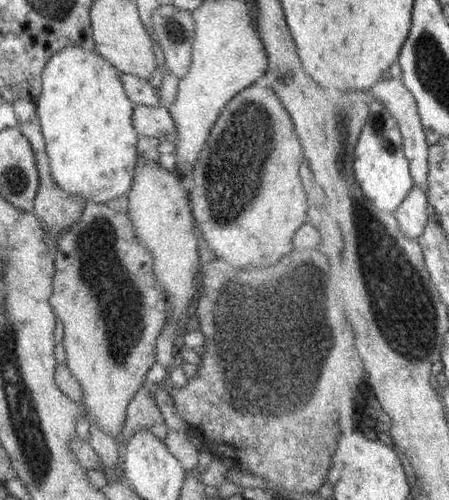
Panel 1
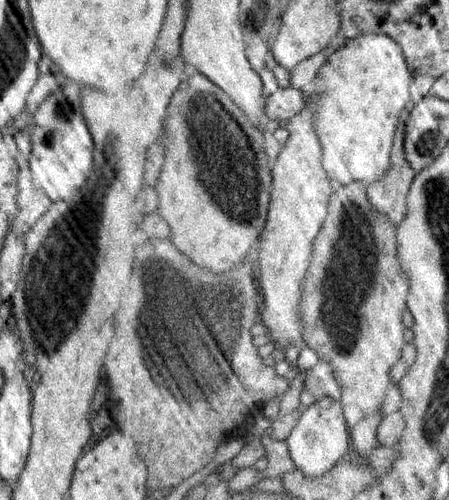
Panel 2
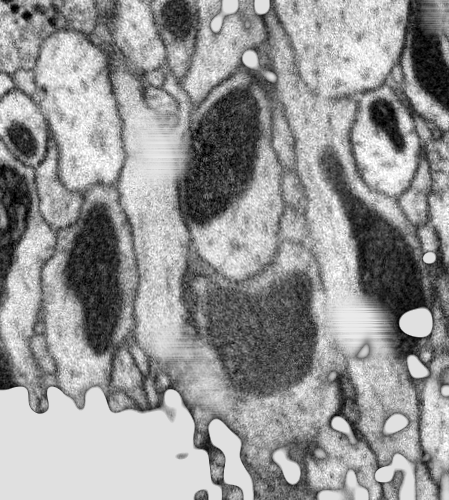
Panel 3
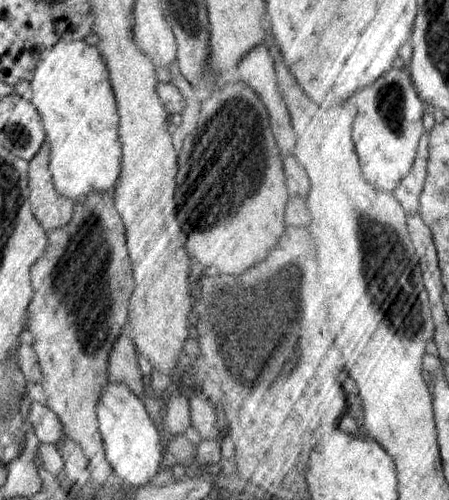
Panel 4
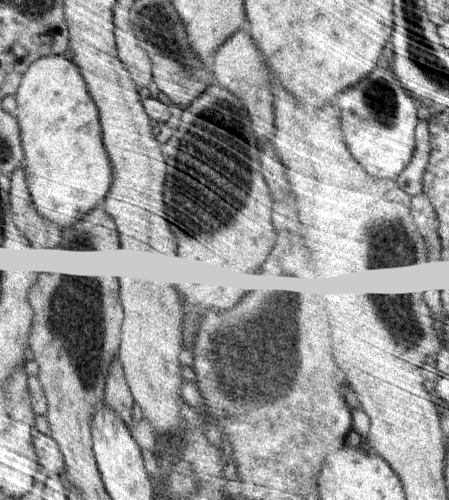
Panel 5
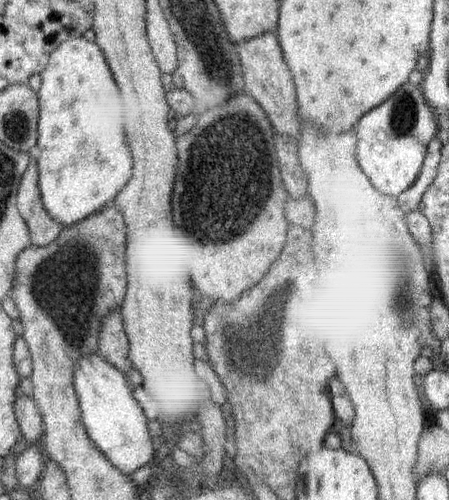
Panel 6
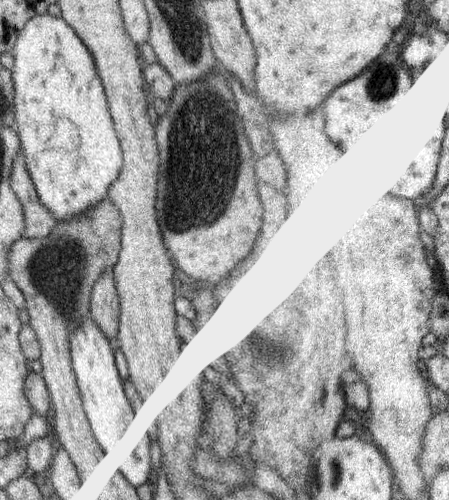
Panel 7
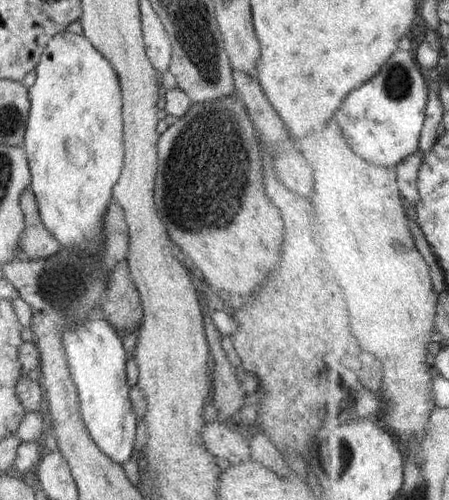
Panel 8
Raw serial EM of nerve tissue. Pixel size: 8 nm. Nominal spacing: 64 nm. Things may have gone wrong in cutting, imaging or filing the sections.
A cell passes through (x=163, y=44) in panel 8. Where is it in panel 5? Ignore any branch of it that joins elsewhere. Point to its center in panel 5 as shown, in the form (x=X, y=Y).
(x=138, y=66)

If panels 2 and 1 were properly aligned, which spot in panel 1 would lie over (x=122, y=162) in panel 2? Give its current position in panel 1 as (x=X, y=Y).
(x=333, y=169)

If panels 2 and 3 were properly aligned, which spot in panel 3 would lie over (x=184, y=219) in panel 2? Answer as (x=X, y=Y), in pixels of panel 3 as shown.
(x=262, y=221)

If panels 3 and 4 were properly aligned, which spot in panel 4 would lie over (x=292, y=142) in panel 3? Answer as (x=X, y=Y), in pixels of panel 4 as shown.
(x=298, y=148)

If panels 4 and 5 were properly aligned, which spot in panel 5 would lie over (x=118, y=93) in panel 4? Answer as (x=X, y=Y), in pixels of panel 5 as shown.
(x=100, y=107)

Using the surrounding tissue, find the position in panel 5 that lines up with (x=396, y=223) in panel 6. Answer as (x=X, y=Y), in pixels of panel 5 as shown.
(x=396, y=205)

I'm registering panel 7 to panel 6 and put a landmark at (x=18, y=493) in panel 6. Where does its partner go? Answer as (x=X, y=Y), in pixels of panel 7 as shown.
(x=36, y=478)

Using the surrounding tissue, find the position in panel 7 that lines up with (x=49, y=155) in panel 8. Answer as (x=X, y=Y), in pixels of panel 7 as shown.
(x=37, y=133)

